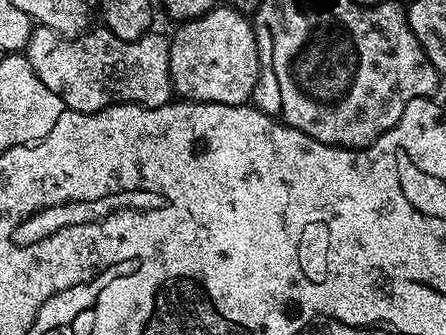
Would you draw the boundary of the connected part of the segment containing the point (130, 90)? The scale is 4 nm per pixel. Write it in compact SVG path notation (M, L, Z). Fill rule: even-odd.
M37 24L28 40L26 56L30 67L34 67L34 75L38 75L38 79L42 79L42 83L46 83L46 87L50 87L50 91L62 99L65 110L93 113L114 104L138 104L153 109L168 104L174 97L170 79L170 41L167 36L156 32L150 31L137 41L127 41L118 39L118 35L108 29L92 27L75 37L66 37L50 27Z

